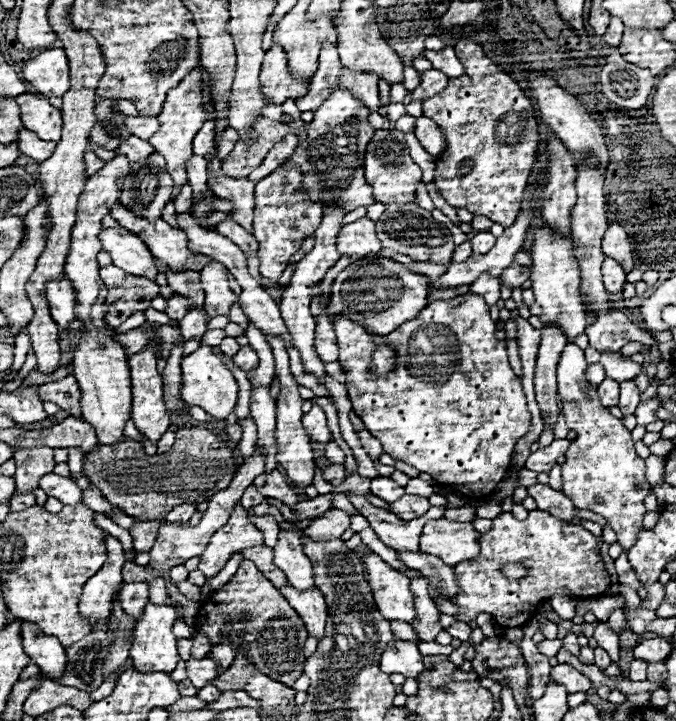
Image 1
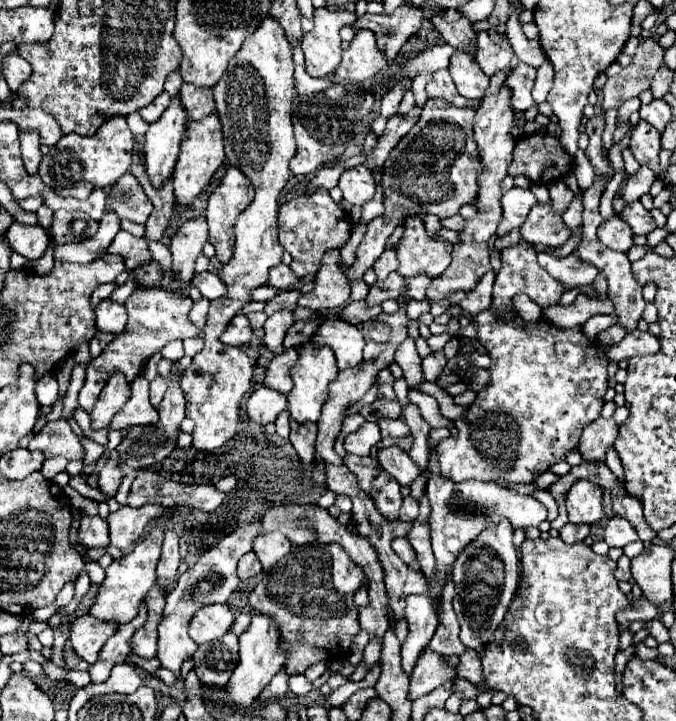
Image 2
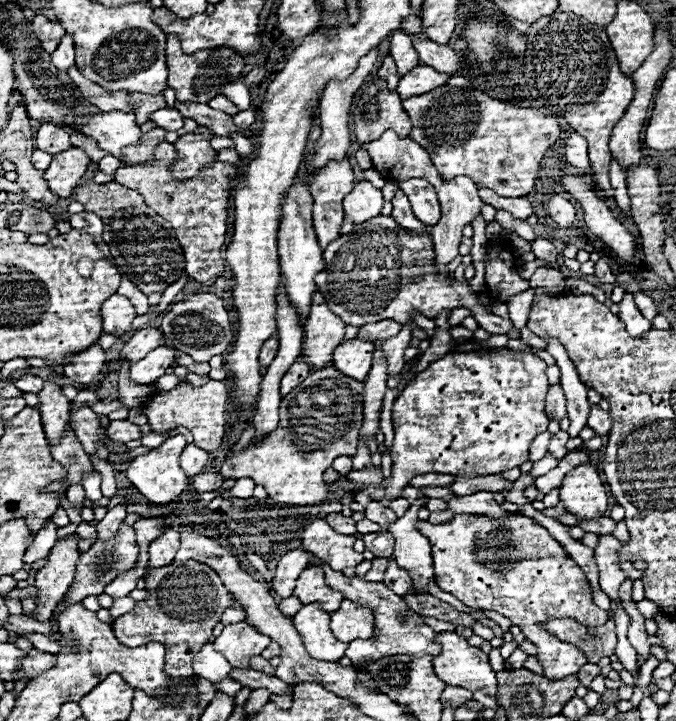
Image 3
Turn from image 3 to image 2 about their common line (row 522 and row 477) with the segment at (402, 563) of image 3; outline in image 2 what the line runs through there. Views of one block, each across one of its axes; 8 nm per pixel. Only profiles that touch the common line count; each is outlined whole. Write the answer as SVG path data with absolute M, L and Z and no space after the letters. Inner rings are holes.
M390 446L390 448L378 450L378 460L380 460L380 466L400 486L410 486L414 482L414 478L420 474L420 466L408 456L408 452L404 452L398 446Z

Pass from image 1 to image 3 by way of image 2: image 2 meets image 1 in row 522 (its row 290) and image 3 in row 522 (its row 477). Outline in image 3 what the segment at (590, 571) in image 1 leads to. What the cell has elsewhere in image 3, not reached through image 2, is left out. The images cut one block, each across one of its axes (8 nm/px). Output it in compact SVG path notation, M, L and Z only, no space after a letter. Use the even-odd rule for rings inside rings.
M456 514L444 524L420 520L418 530L432 544L436 584L444 592L454 594L468 608L496 610L514 626L520 626L526 640L538 648L536 658L548 680L562 680L578 674L578 670L588 664L588 658L578 646L560 642L556 636L550 636L536 626L538 622L564 616L574 618L584 626L602 626L608 620L608 612L594 604L590 584L580 566L544 526L520 514L508 514L502 518L490 518L486 514Z

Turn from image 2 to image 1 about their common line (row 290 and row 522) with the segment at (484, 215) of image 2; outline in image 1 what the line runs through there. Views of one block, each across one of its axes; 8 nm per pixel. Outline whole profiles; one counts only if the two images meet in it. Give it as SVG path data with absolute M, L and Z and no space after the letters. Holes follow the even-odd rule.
M428 520L420 536L420 552L442 558L448 566L456 566L464 560L474 560L480 552L478 532L470 522Z

